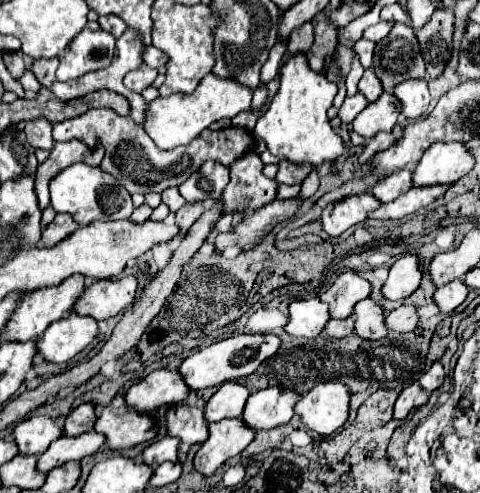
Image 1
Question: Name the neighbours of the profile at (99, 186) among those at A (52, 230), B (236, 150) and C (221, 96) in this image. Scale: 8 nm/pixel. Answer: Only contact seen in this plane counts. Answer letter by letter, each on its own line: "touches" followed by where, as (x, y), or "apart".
A: touches (71, 216)
B: touches (116, 179)
C: apart

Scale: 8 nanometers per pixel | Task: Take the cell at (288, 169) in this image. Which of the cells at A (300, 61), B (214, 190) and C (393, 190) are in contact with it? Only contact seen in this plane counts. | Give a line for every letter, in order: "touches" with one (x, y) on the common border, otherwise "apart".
A: touches (296, 163)
B: apart
C: apart

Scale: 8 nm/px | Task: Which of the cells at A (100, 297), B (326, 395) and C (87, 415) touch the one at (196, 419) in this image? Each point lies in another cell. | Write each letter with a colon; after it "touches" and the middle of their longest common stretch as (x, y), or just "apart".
A: apart
B: apart
C: apart

